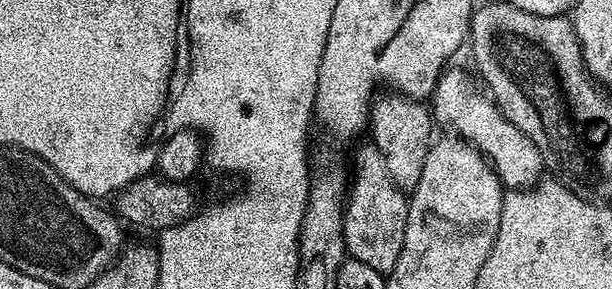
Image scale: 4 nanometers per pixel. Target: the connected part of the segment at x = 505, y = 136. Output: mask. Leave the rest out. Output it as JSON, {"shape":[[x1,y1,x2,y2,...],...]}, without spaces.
{"shape":[[449,66,440,74,438,85,432,91,430,96,430,110,433,120,437,124,440,123,444,127,449,127,449,132,455,133,465,143,469,143,471,147,475,147,489,165,496,170,496,176,508,189,530,188,541,178,542,172,545,170,543,159,540,158,538,149,534,145,534,141,530,141,530,137,526,137,526,133,522,133,522,129,515,127,512,122,502,112,500,112,495,103,483,90,475,91,468,84,468,75,460,67]]}

